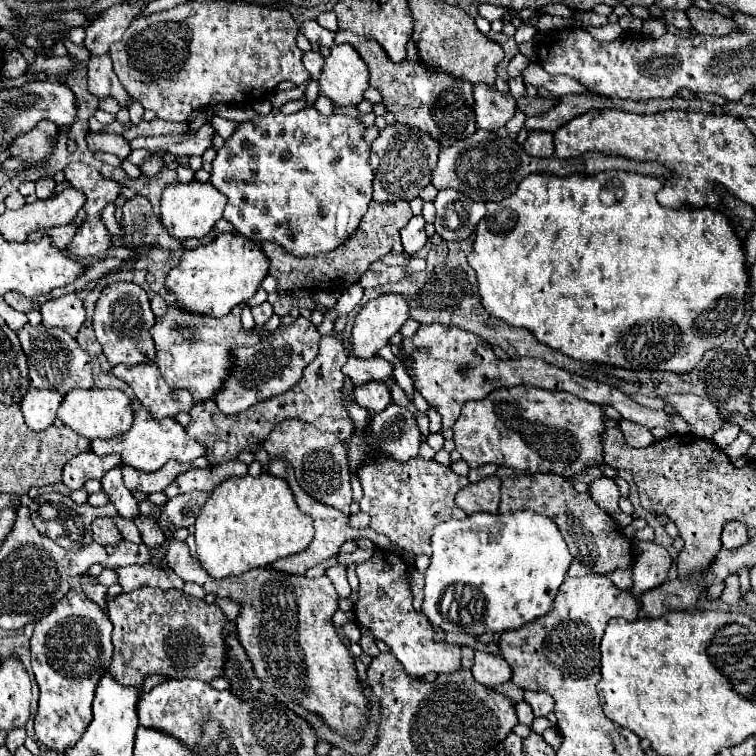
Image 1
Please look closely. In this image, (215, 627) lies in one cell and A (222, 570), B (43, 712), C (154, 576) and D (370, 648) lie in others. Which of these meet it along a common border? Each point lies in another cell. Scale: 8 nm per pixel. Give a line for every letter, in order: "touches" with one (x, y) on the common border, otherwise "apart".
A: apart
B: touches (111, 639)
C: touches (155, 587)
D: apart

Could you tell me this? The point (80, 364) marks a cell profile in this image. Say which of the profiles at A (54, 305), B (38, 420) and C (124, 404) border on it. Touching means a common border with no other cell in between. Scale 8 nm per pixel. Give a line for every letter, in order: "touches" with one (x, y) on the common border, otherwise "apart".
A: touches (60, 328)
B: touches (48, 389)
C: touches (78, 387)

